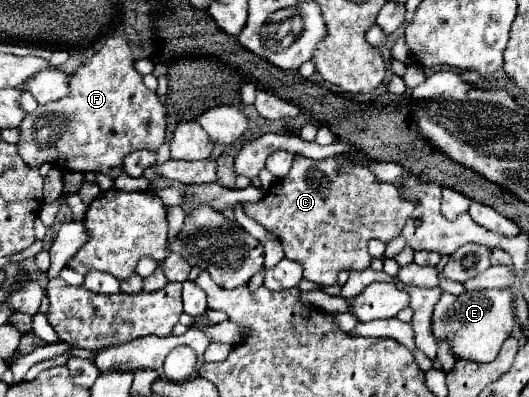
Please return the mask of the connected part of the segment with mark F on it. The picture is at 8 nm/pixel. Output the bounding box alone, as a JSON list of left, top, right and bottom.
[18,37,166,179]

